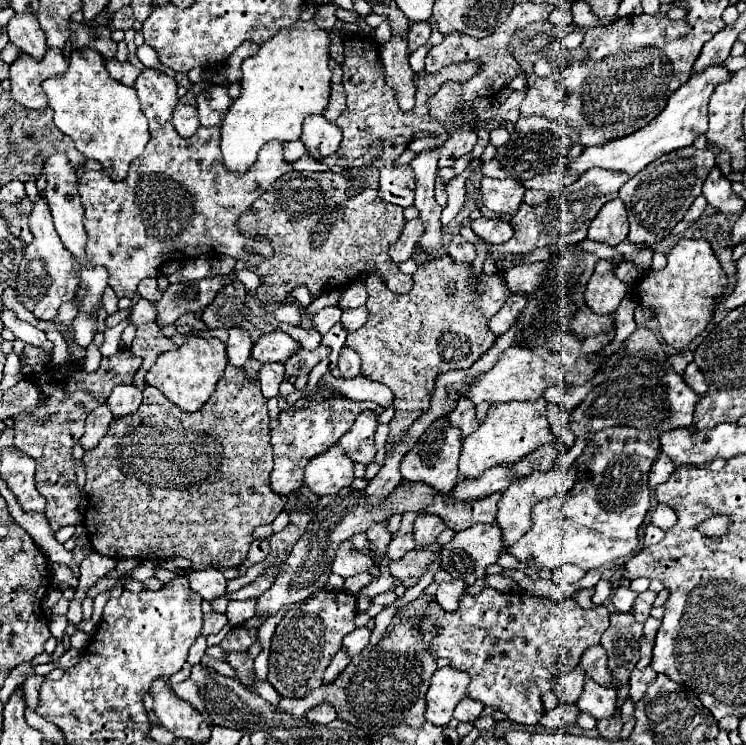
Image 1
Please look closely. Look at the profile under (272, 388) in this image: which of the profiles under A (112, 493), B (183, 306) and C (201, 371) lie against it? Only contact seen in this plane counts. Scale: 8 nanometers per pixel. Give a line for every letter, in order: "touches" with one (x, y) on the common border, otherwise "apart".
A: touches (260, 389)
B: apart
C: apart

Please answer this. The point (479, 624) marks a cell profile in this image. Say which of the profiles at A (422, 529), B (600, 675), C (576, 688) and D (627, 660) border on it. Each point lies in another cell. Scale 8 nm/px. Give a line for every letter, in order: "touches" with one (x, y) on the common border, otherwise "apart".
A: apart
B: touches (585, 651)
C: touches (567, 673)
D: touches (606, 628)

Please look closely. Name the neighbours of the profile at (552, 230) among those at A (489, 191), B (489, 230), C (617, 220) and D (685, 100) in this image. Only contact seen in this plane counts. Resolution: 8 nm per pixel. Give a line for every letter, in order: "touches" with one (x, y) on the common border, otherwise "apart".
A: touches (515, 209)
B: touches (510, 238)
C: touches (596, 215)
D: touches (606, 169)

